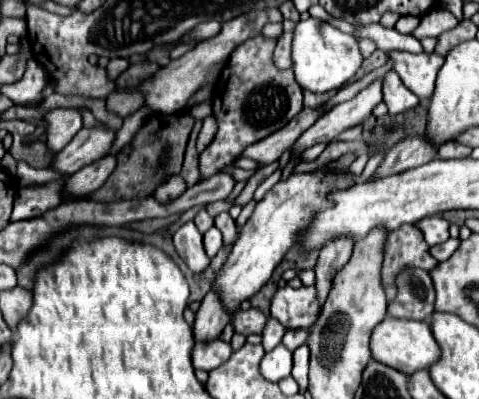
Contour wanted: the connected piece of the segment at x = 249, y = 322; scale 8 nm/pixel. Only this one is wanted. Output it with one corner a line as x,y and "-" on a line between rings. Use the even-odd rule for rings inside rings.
251,308
251,310
241,310
235,320
233,320
233,326
235,326
235,332
243,334
243,336
249,336
249,334
261,334
265,324
267,324
267,316
257,310
257,308

